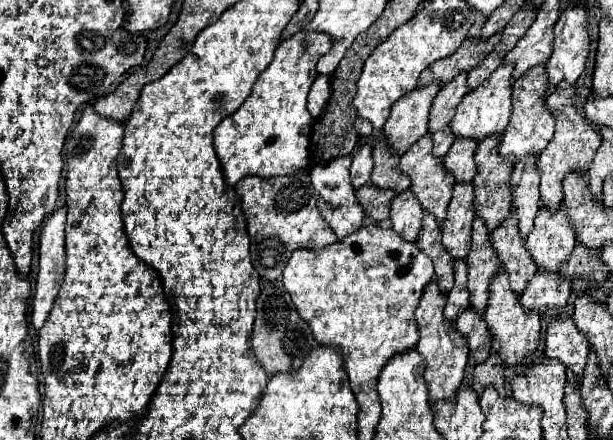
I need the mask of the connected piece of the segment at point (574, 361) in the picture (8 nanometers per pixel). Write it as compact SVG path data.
M558 316L548 324L546 356L558 358L580 378L588 358L588 340L576 330L572 316Z

